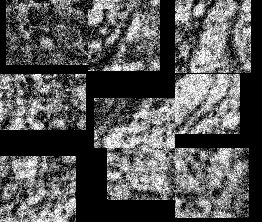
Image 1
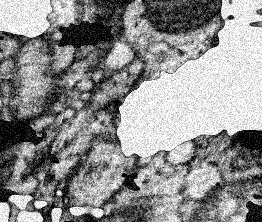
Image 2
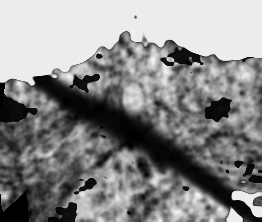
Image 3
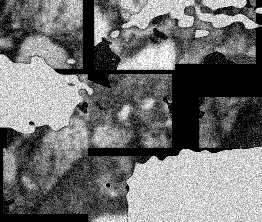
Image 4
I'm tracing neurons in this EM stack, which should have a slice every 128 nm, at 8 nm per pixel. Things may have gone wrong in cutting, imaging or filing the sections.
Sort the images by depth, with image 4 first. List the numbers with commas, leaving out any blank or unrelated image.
4, 2, 1, 3

